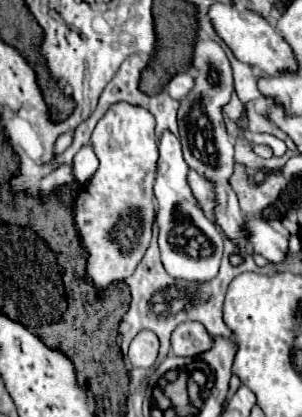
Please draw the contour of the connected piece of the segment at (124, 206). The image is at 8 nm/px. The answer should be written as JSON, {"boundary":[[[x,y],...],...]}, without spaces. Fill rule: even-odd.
{"boundary":[[[115,103],[93,129],[91,145],[95,155],[99,157],[99,169],[93,175],[93,179],[83,187],[83,191],[77,193],[73,209],[75,209],[75,227],[79,233],[81,245],[87,249],[85,279],[97,291],[103,291],[111,283],[123,281],[135,271],[135,267],[143,259],[151,241],[151,227],[155,221],[153,183],[155,183],[155,165],[157,165],[155,119],[147,109],[133,107],[129,103]]]}

